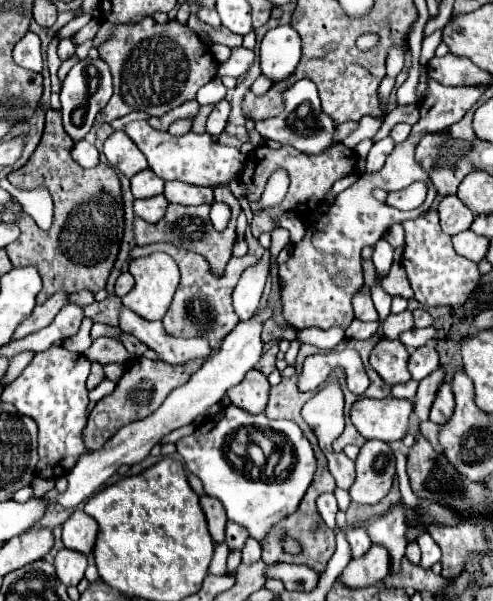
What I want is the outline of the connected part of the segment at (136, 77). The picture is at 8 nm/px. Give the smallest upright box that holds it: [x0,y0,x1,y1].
[97,18,215,122]

